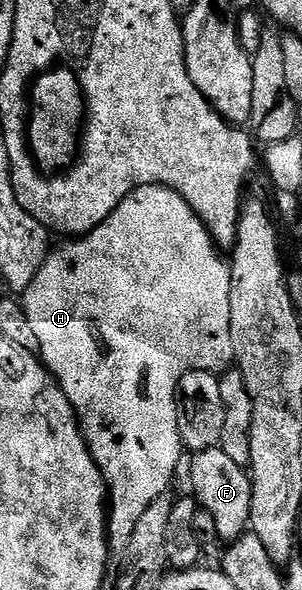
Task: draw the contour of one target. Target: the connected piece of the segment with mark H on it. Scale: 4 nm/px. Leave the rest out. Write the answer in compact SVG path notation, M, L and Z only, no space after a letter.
M142 184L135 188L105 218L101 226L97 226L85 236L68 239L59 249L48 251L47 261L43 263L36 277L21 294L21 303L29 322L33 326L33 334L37 334L37 353L40 360L47 366L47 371L55 377L61 386L65 398L69 398L75 407L75 416L79 427L87 439L89 450L97 462L107 483L109 493L109 519L107 535L112 553L126 553L129 542L133 538L133 530L137 530L137 521L141 514L153 506L157 498L168 495L171 479L175 476L175 467L179 464L181 441L179 438L179 380L187 372L213 372L222 374L235 364L235 347L229 330L229 294L231 293L231 265L225 259L209 230L201 222L201 218L188 206L185 198L172 188L163 188L160 184Z

